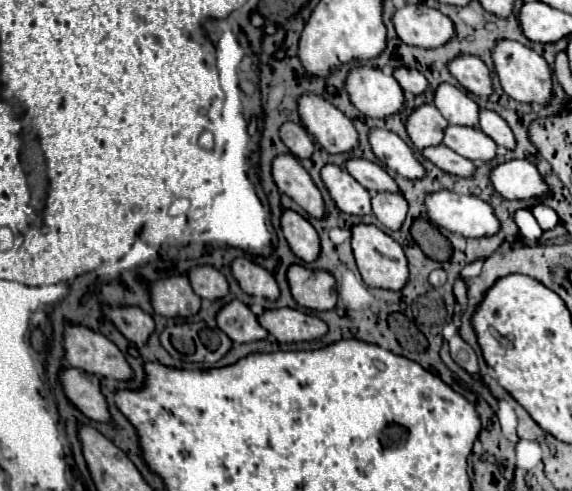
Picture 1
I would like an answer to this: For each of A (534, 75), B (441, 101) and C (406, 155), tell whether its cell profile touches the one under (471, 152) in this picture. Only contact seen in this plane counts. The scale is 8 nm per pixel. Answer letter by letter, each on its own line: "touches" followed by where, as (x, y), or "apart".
A: apart
B: touches (464, 126)
C: apart

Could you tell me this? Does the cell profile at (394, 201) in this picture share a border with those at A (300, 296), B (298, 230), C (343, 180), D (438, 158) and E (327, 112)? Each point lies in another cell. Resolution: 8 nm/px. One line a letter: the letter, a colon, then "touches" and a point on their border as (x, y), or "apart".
A: apart
B: apart
C: touches (371, 203)
D: apart
E: apart

